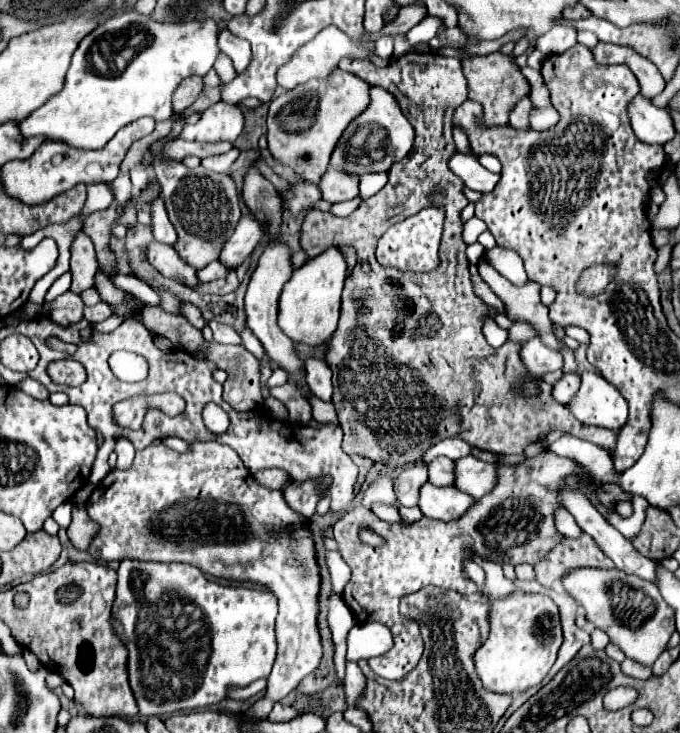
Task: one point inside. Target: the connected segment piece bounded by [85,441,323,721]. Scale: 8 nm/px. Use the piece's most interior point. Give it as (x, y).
(203, 508)

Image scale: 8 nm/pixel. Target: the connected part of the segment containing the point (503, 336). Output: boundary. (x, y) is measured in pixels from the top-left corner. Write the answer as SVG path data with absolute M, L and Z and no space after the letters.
M487 319L485 321L485 339L491 347L501 347L507 341L507 331L501 329L495 321Z

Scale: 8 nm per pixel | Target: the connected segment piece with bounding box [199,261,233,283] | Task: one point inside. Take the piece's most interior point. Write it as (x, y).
(213, 271)

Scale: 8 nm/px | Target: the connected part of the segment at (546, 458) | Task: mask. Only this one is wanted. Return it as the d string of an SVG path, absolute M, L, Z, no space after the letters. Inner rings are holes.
M549 451L539 453L535 459L527 459L523 465L519 467L503 467L499 465L499 483L497 487L485 495L481 501L475 501L475 505L457 521L435 521L435 519L427 519L423 517L421 521L413 523L413 525L401 525L401 523L385 523L381 521L371 509L359 505L351 511L347 511L333 527L333 537L337 541L337 551L343 557L343 561L351 567L351 579L343 589L343 601L349 605L349 609L355 615L355 621L361 623L369 623L369 621L379 621L383 625L387 625L393 633L395 645L391 651L387 651L381 657L373 657L369 659L369 667L381 675L383 679L391 679L391 681L401 681L407 677L407 673L411 673L417 667L417 661L421 659L423 653L423 639L419 633L419 627L415 621L401 617L399 610L399 599L407 593L413 593L425 585L437 585L437 587L447 587L447 589L455 589L459 593L477 593L477 585L473 585L465 573L463 573L463 565L461 559L467 557L467 549L473 549L475 553L479 553L485 559L493 559L493 561L507 561L511 565L517 563L531 563L535 565L557 541L559 541L559 531L555 529L553 523L553 509L559 503L557 497L557 489L569 481L575 479L577 473L581 473L583 467L573 463L567 457L557 457ZM361 527L369 527L373 529L379 537L385 539L385 545L379 547L371 547L371 545L361 545L359 543L359 531Z

